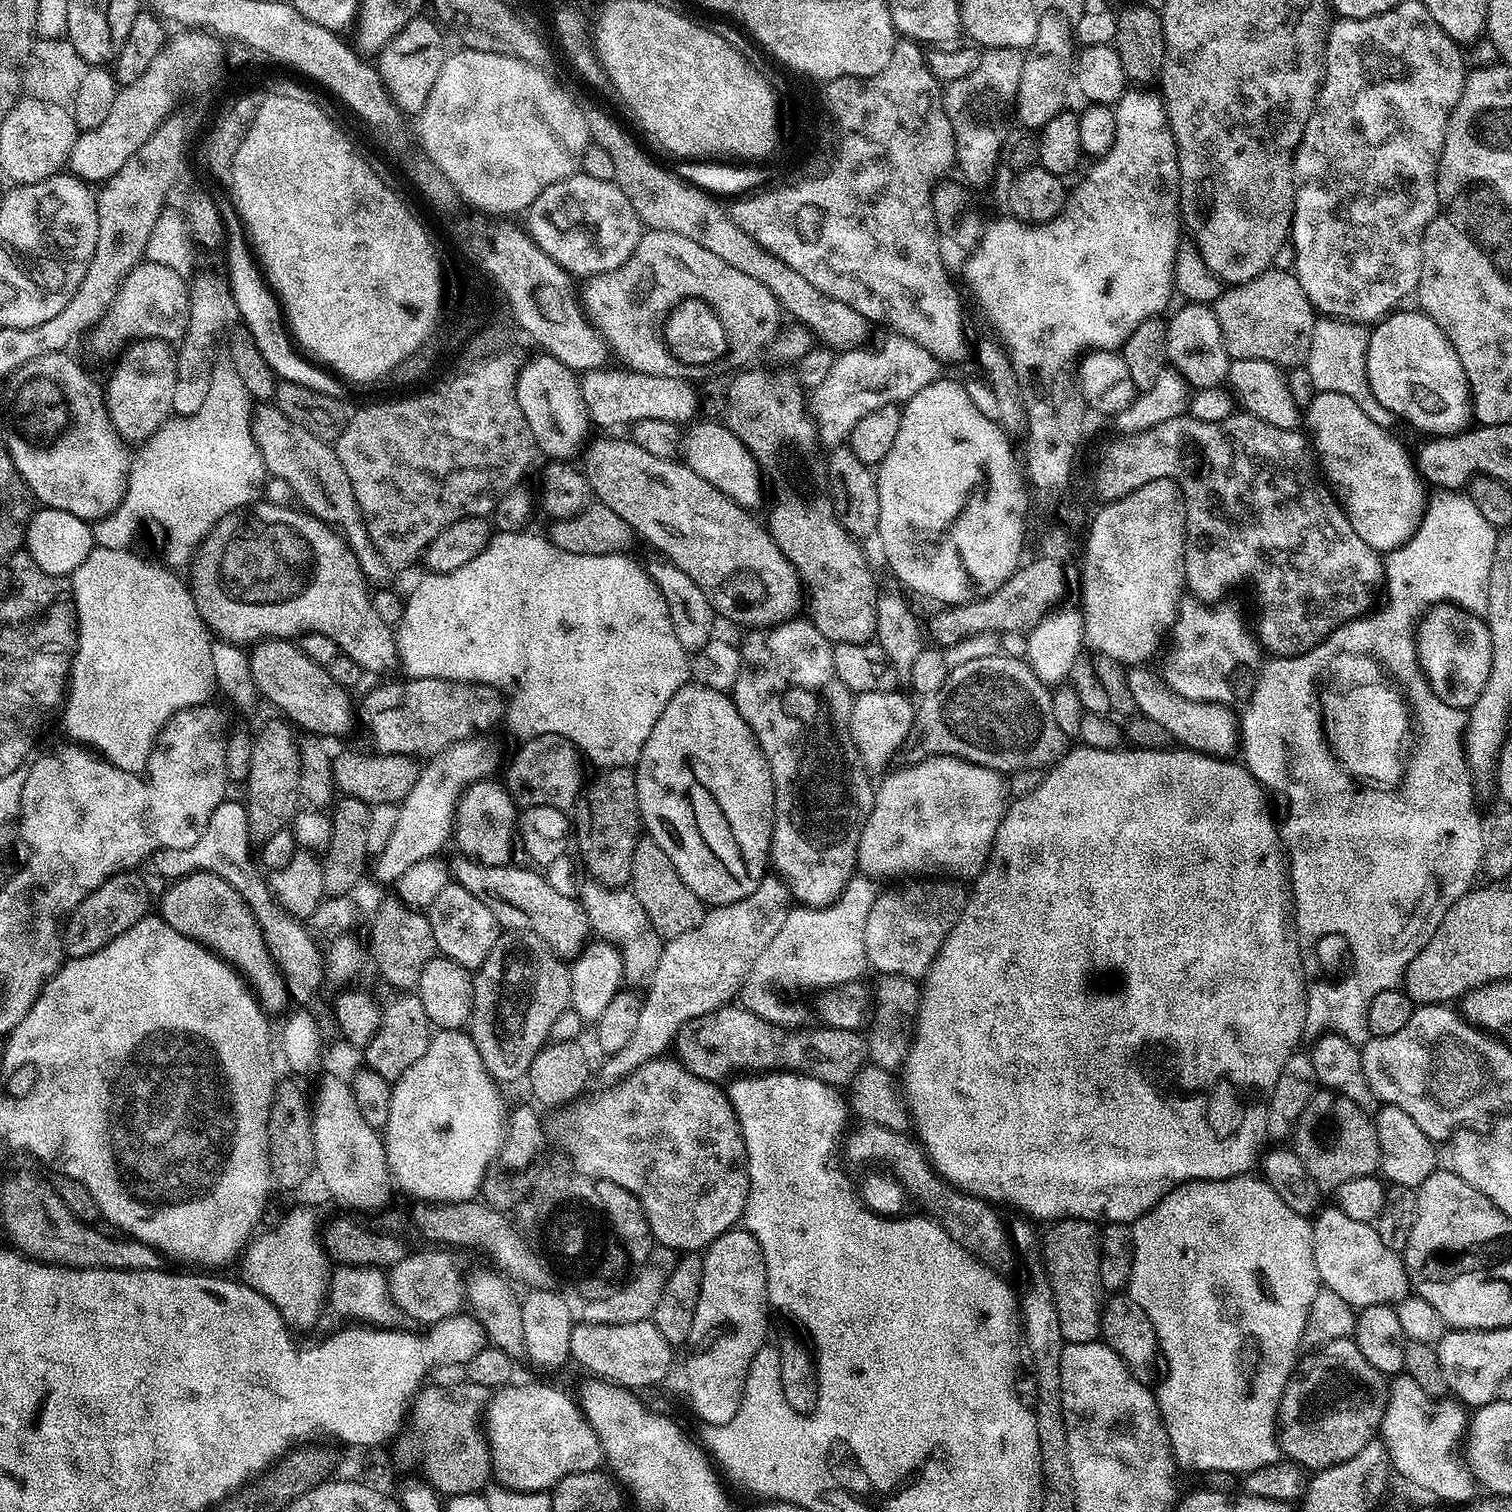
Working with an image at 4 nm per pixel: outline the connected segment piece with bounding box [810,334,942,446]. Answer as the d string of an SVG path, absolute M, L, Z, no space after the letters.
M889 335L877 348L861 346L841 351L826 380L811 395L810 408L816 417L821 439L827 445L843 445L851 437L854 426L858 426L870 410L907 402L918 394L918 390L926 390L926 386L941 379L941 361L936 360L930 350L924 350L906 336Z

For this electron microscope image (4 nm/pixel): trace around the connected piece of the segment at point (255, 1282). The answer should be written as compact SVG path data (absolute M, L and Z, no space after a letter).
M296 1208L286 1213L277 1222L276 1228L262 1232L243 1249L243 1283L265 1296L279 1310L287 1324L298 1330L308 1328L324 1308L330 1267L328 1253L324 1251L318 1233L318 1224L316 1228L316 1216L308 1208Z

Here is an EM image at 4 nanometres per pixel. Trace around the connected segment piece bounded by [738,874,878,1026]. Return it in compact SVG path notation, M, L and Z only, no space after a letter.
M856 874L833 904L827 904L825 908L793 907L782 930L778 930L770 946L758 954L750 974L740 987L739 1003L772 1025L792 1026L788 1024L795 1022L796 1012L790 1005L780 1001L776 993L780 984L784 988L836 990L852 980L860 980L864 968L869 967L864 935L866 918L870 915L870 906L876 901L877 895L877 885L869 877Z

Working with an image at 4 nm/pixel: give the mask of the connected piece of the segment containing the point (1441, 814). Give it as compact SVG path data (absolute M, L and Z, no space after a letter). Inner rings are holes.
M1458 490L1433 491L1427 497L1424 517L1416 533L1406 543L1400 544L1394 551L1383 557L1383 583L1386 588L1388 584L1388 601L1380 609L1377 607L1363 616L1358 616L1356 619L1338 626L1338 630L1331 632L1321 644L1306 650L1302 654L1276 656L1269 659L1260 669L1260 679L1256 681L1256 689L1253 690L1246 707L1243 709L1243 711L1245 710L1244 717L1242 715L1239 717L1238 744L1242 752L1244 748L1244 757L1242 757L1244 767L1252 773L1253 778L1258 783L1264 785L1269 793L1281 792L1284 795L1285 802L1288 803L1288 813L1285 814L1284 820L1282 816L1282 839L1290 881L1290 900L1294 905L1294 927L1300 941L1300 956L1304 959L1304 970L1308 979L1308 1009L1306 1010L1304 1031L1309 1037L1315 1038L1325 1032L1336 1032L1358 1046L1364 1045L1370 1039L1368 1011L1370 1010L1370 1002L1374 1002L1374 994L1382 994L1382 990L1395 988L1403 981L1406 966L1410 966L1410 962L1422 950L1422 946L1426 946L1426 942L1430 942L1430 938L1434 938L1434 930L1438 930L1442 918L1446 918L1446 910L1450 910L1450 906L1454 906L1458 902L1458 898L1465 896L1477 883L1476 875L1481 875L1482 865L1485 863L1486 824L1484 828L1483 822L1480 821L1480 812L1476 809L1476 792L1472 789L1473 769L1468 763L1467 753L1464 752L1464 736L1468 727L1468 718L1465 709L1446 706L1446 702L1442 702L1442 698L1438 698L1438 694L1434 694L1430 682L1420 669L1418 621L1429 610L1440 605L1459 606L1465 608L1468 612L1473 612L1478 617L1483 617L1490 598L1490 566L1494 566L1497 539L1498 529L1490 522L1486 522L1486 518L1482 518L1482 510L1478 510L1478 506L1471 495L1463 494ZM1340 660L1368 660L1368 664L1372 664L1372 668L1376 668L1376 676L1380 676L1380 684L1384 684L1384 688L1392 688L1392 692L1396 692L1396 700L1400 700L1400 704L1404 704L1404 740L1400 740L1400 776L1396 776L1396 778L1406 780L1402 796L1394 796L1394 794L1388 794L1386 790L1382 790L1380 797L1378 792L1368 792L1368 790L1363 790L1363 787L1359 787L1358 797L1356 797L1352 788L1349 787L1349 782L1344 780L1344 776L1336 770L1335 758L1328 746L1328 739L1324 737L1324 719L1320 716L1320 693L1327 694L1328 688L1332 688L1332 680L1336 680L1336 664L1340 664ZM1296 718L1300 718L1300 728L1304 732L1304 734L1300 734L1300 736L1304 736L1300 740L1300 742L1304 742L1304 746L1300 744L1300 750L1296 750L1296 742L1294 742L1296 740L1294 730L1296 730L1296 722L1298 722ZM1264 746L1270 750L1268 756L1274 754L1274 764L1266 764L1262 768L1262 748ZM1336 784L1342 786L1342 792L1348 794L1344 812L1332 812L1326 806L1326 788L1330 788L1330 792L1332 792L1334 788L1338 788Z

